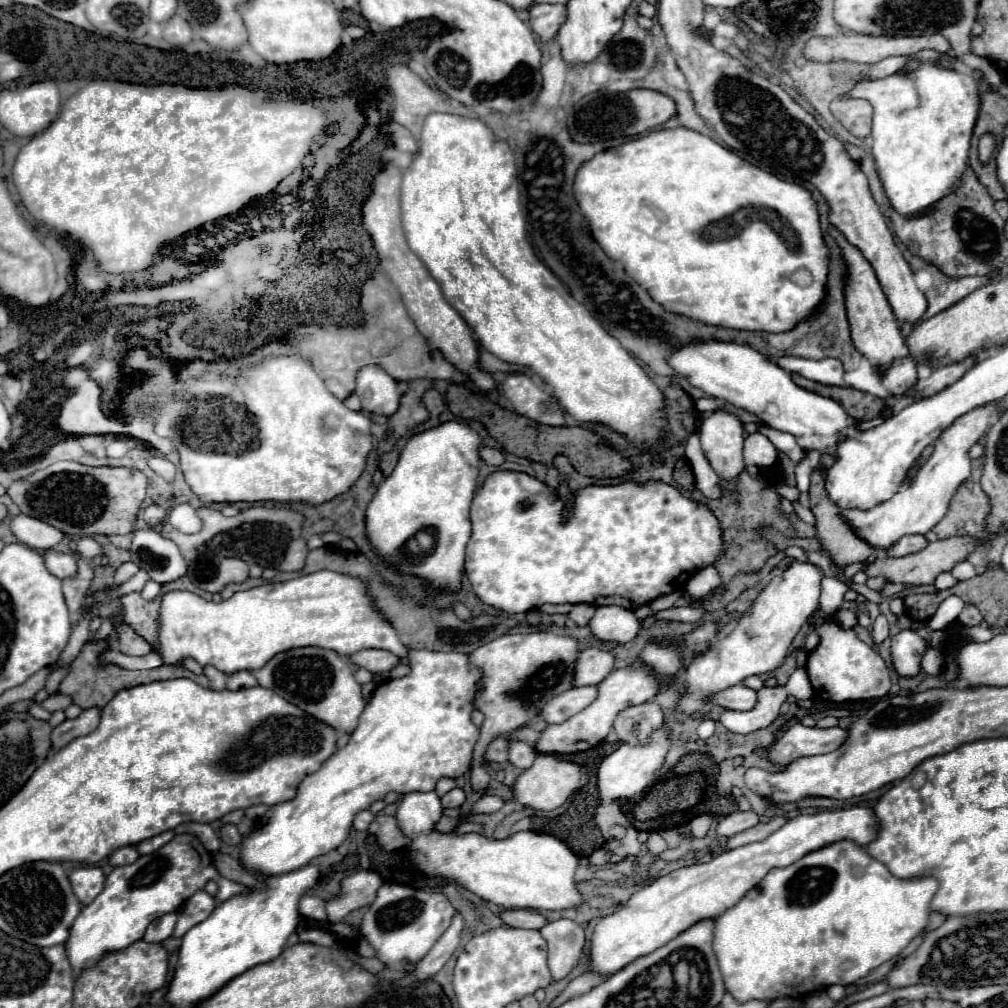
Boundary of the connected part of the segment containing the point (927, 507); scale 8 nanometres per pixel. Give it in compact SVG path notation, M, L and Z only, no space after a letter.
M990 402L988 406L978 406L976 410L962 414L952 426L948 426L948 430L944 430L938 436L930 458L920 466L912 482L908 486L902 486L902 490L894 498L882 502L880 506L874 506L872 510L842 510L844 518L856 530L856 534L864 538L868 544L886 550L900 536L932 530L944 518L948 504L954 498L958 486L970 476L972 470L972 458L968 456L970 448L986 436L990 428L990 418L998 414L1000 414L1000 402Z

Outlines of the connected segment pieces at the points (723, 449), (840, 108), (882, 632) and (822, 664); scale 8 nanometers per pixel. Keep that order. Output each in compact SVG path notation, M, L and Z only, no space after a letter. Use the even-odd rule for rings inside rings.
M714 410L700 424L702 450L716 470L716 474L728 482L730 488L736 486L738 474L744 470L742 444L744 444L744 424L728 410Z
M840 100L840 102L834 102L832 112L850 134L854 134L858 138L866 138L870 134L872 108L866 100Z
M880 614L876 620L874 620L874 628L872 628L872 638L876 644L880 644L884 638L888 638L888 620L884 614Z
M826 620L814 626L820 636L818 646L810 652L810 684L816 696L834 702L874 700L884 698L890 690L890 672L882 656L856 636L854 628L844 628L836 620Z

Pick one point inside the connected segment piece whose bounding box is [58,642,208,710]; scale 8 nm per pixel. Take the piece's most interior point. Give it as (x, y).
(90, 685)

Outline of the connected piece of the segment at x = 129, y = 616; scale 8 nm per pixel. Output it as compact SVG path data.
M140 594L122 596L124 622L132 626L144 640L158 648L158 616L160 616L160 596L154 600L144 600Z

